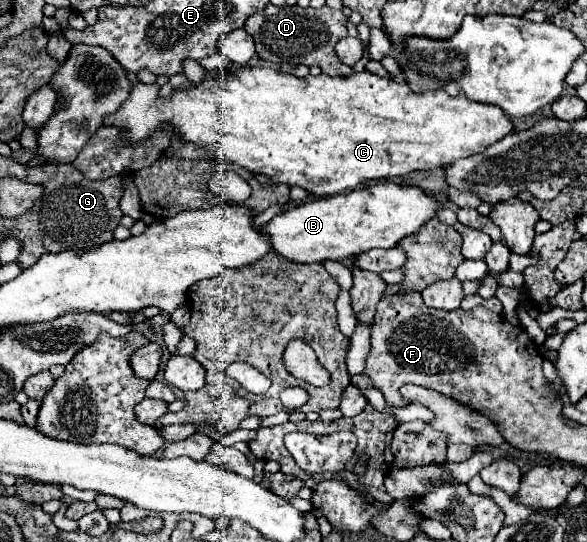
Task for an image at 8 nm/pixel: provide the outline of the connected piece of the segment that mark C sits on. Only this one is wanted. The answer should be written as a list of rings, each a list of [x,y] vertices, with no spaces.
[[[241,67],[233,73],[227,75],[227,81],[217,81],[217,79],[205,79],[201,83],[197,83],[197,87],[189,89],[189,91],[175,91],[169,99],[157,99],[157,85],[145,85],[145,83],[135,83],[133,91],[129,95],[129,99],[121,105],[121,109],[115,115],[109,115],[105,119],[105,125],[117,125],[117,127],[125,127],[125,139],[127,141],[141,141],[145,137],[149,137],[159,125],[161,121],[167,121],[169,125],[173,125],[173,131],[183,139],[183,141],[193,141],[199,143],[203,147],[209,149],[209,153],[213,153],[219,161],[227,161],[227,163],[237,163],[245,169],[249,169],[251,173],[265,173],[273,183],[287,183],[287,185],[299,185],[305,191],[313,193],[315,197],[327,197],[327,195],[339,195],[345,191],[353,191],[357,185],[361,185],[363,181],[369,179],[391,179],[391,177],[399,177],[399,175],[407,175],[411,171],[417,169],[437,169],[437,167],[447,167],[449,163],[455,163],[461,157],[469,157],[473,153],[481,153],[485,151],[485,147],[493,145],[495,141],[503,139],[507,133],[511,133],[513,123],[511,119],[507,119],[507,115],[501,111],[501,107],[493,107],[493,105],[485,105],[485,103],[475,103],[471,99],[467,99],[465,95],[447,95],[441,89],[435,91],[421,91],[421,93],[413,93],[409,83],[403,81],[395,81],[393,77],[379,77],[375,73],[369,73],[367,69],[363,69],[361,73],[351,73],[347,77],[331,77],[325,73],[319,75],[307,75],[307,77],[295,77],[295,75],[287,75],[269,67]]]

